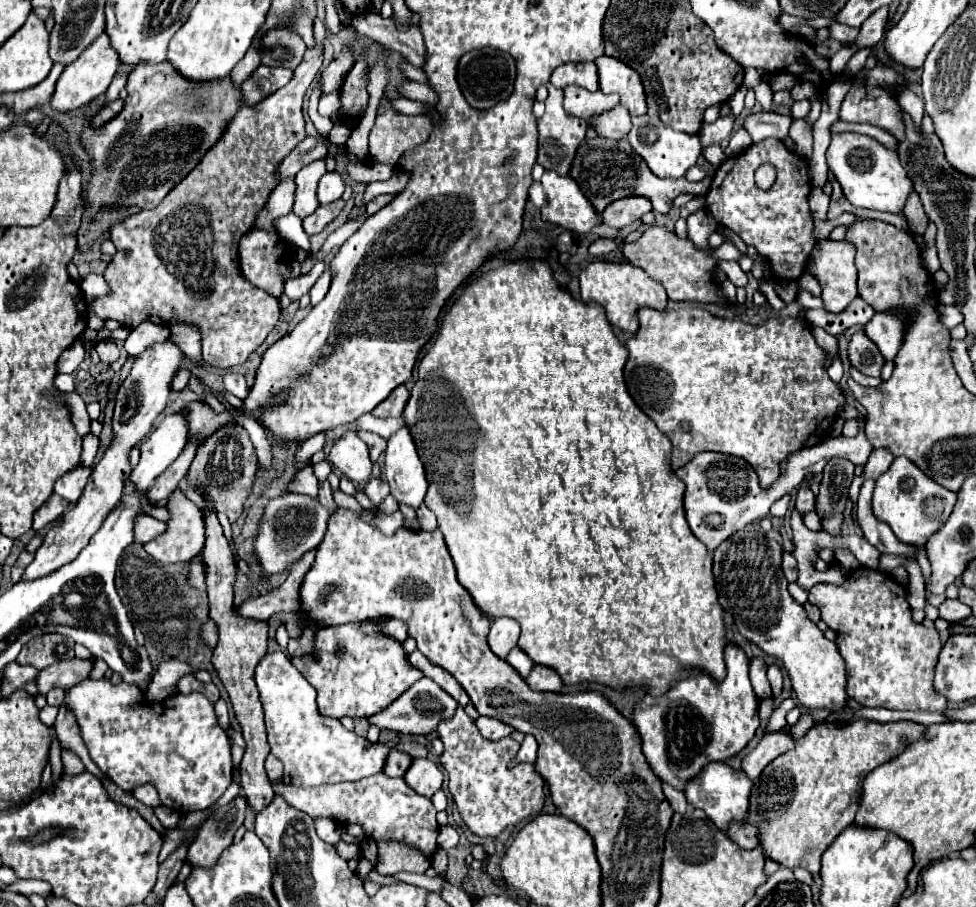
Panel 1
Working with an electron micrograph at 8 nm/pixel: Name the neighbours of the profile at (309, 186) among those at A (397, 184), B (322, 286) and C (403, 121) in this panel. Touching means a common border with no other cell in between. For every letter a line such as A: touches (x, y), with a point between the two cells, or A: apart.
A: apart
B: apart
C: apart

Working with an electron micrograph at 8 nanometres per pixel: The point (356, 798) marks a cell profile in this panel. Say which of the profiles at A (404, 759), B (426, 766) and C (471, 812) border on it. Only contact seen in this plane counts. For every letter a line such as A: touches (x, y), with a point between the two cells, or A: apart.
A: touches (391, 776)
B: touches (414, 790)
C: apart

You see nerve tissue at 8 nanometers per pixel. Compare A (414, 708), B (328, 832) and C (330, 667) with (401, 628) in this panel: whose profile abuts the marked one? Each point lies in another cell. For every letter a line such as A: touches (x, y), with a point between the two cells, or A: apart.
A: apart
B: apart
C: touches (379, 632)

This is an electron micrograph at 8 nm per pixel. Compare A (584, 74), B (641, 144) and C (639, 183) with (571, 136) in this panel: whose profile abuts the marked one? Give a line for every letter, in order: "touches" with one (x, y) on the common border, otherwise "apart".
A: touches (555, 85)
B: apart
C: touches (574, 157)

